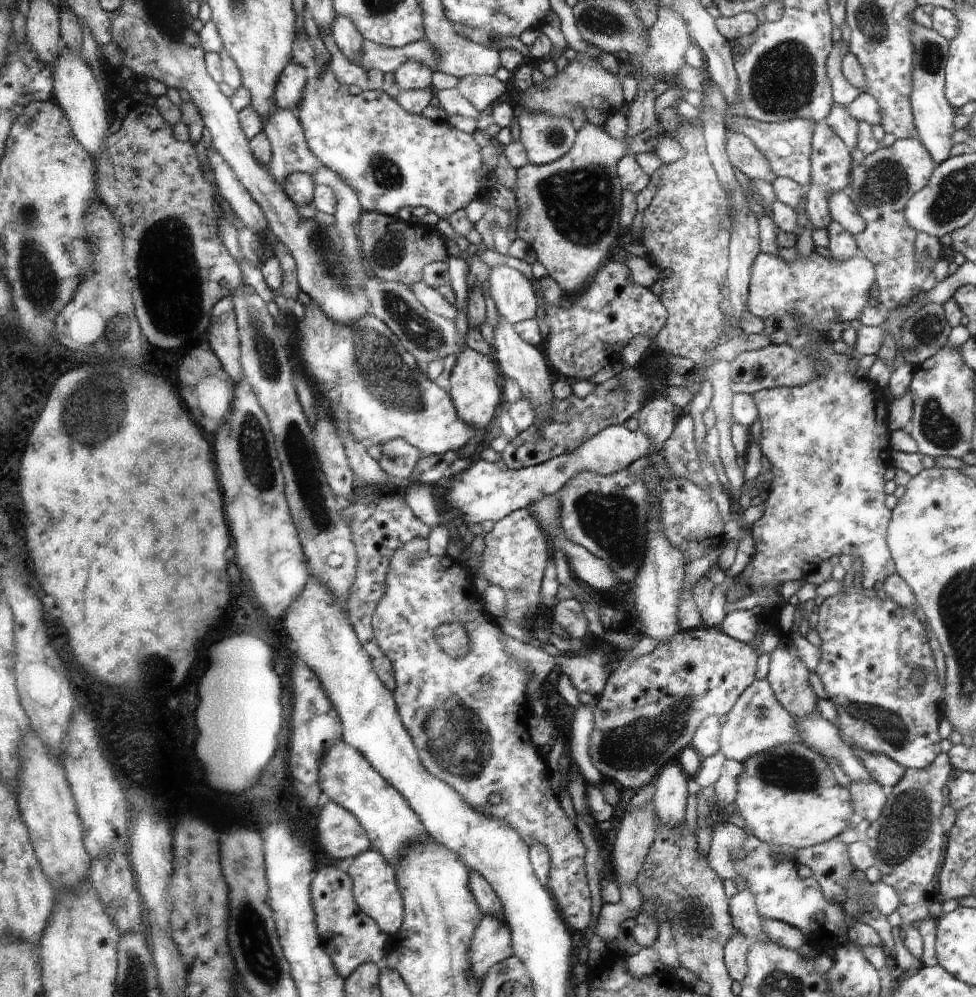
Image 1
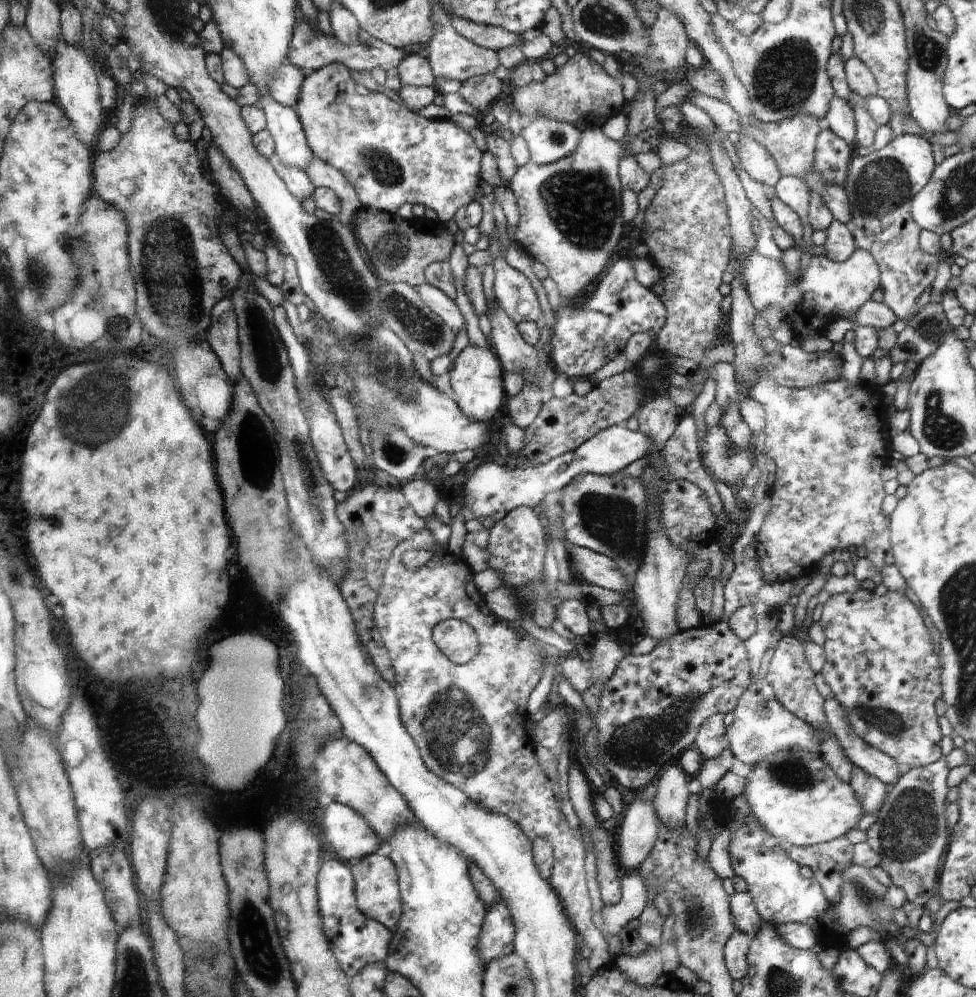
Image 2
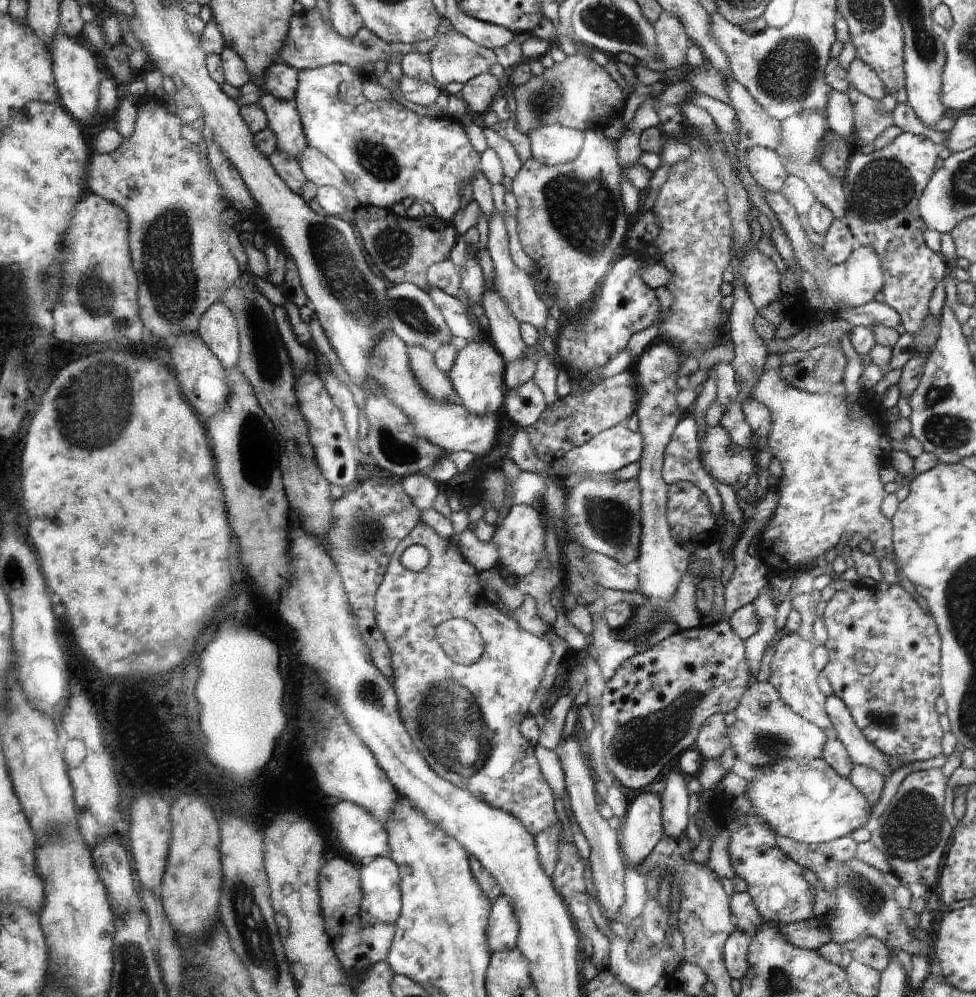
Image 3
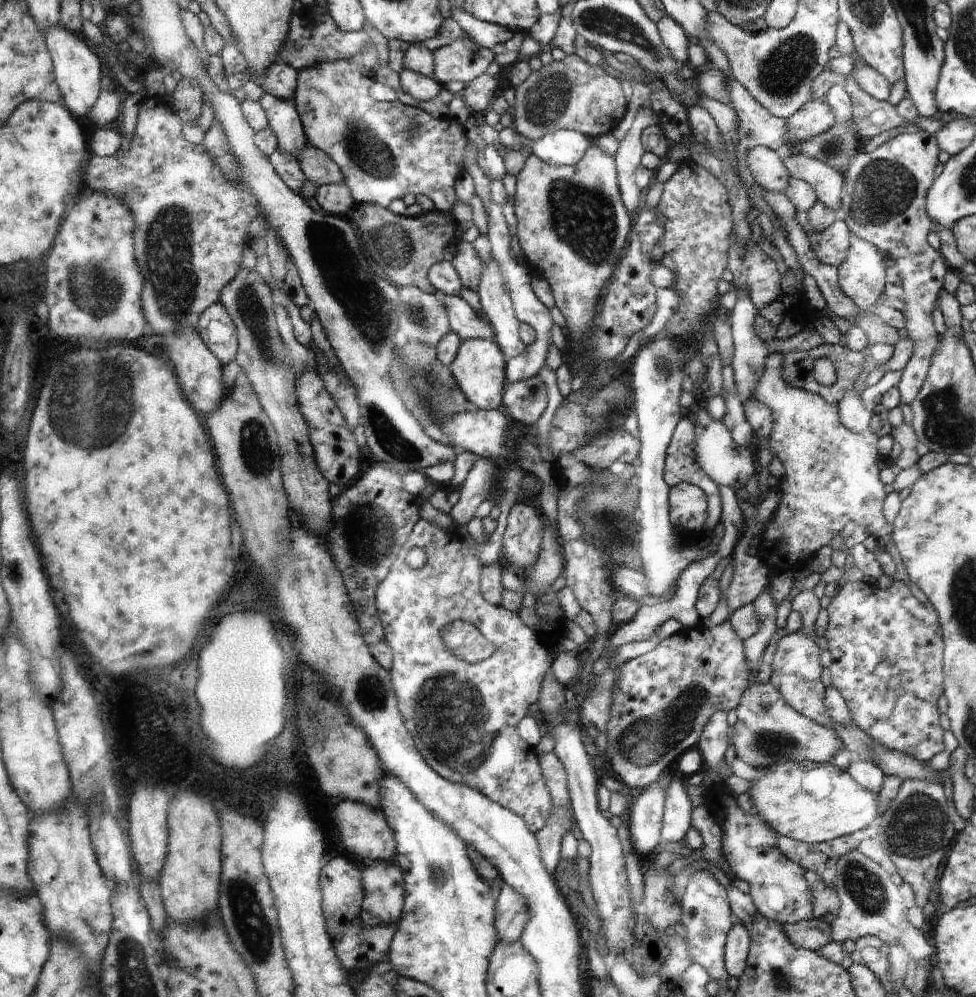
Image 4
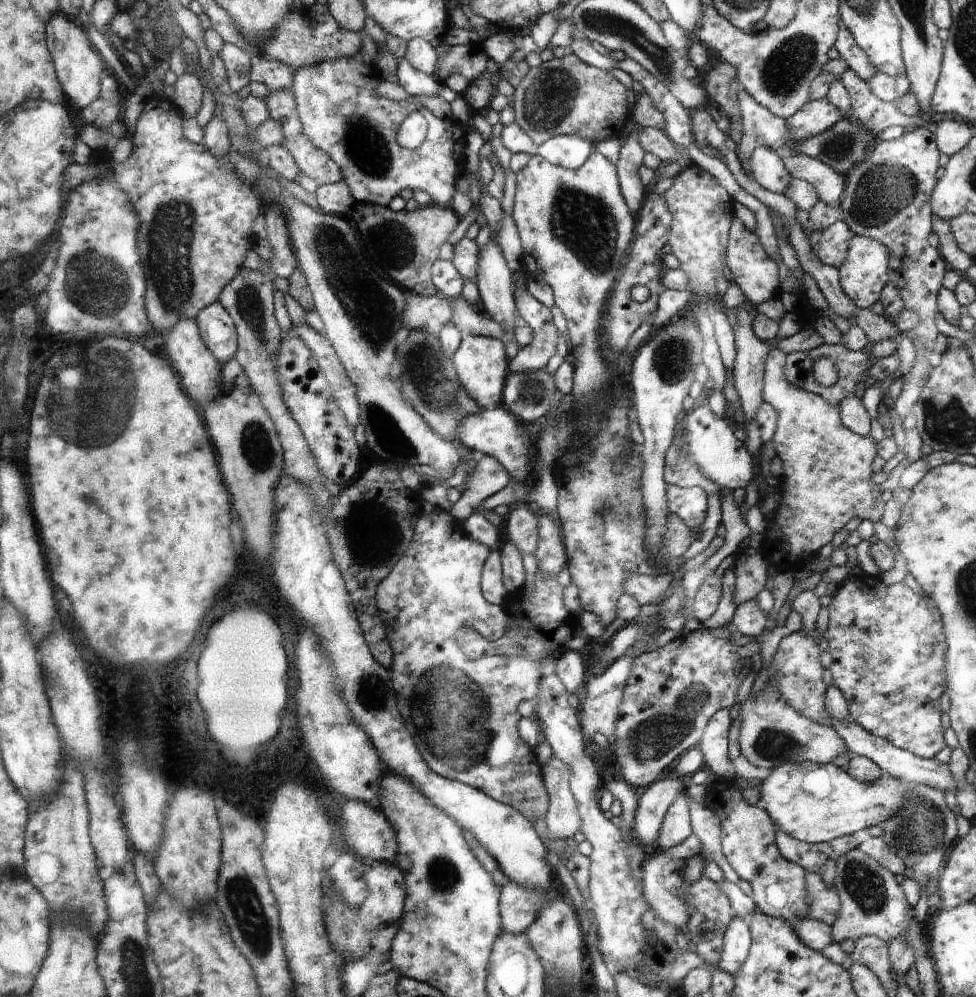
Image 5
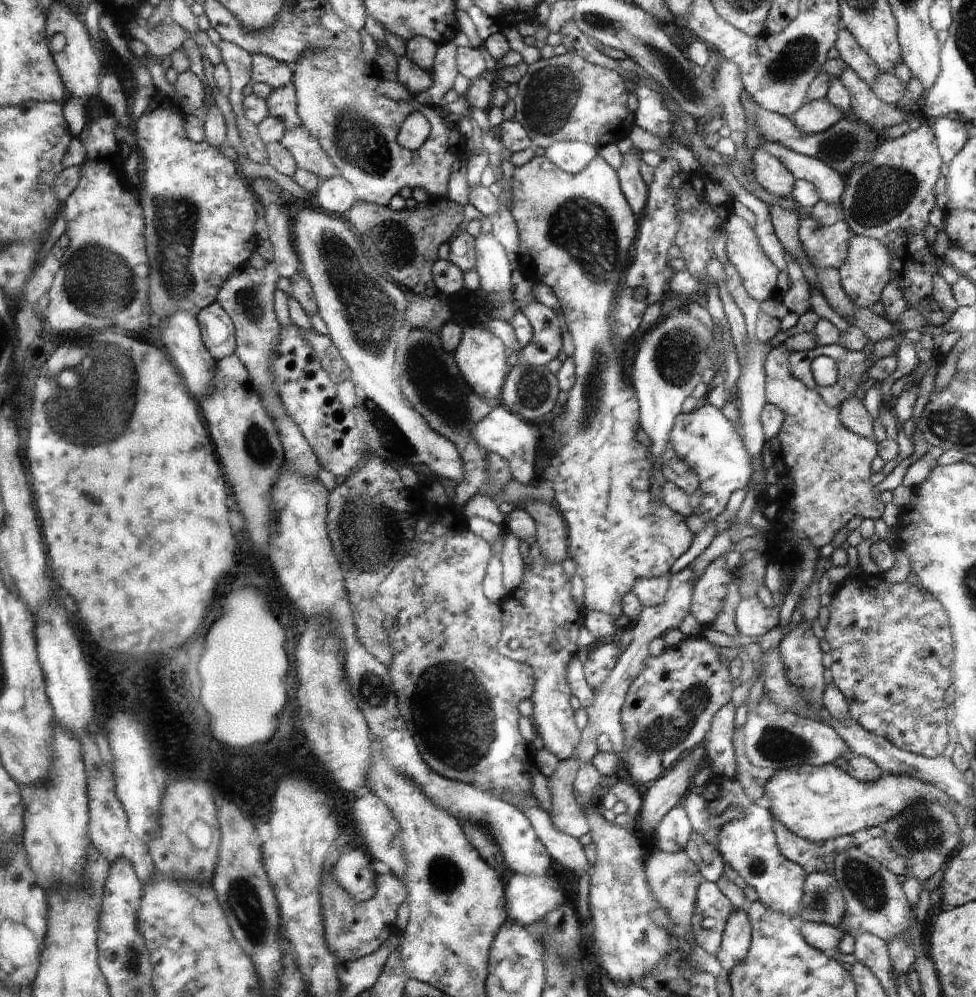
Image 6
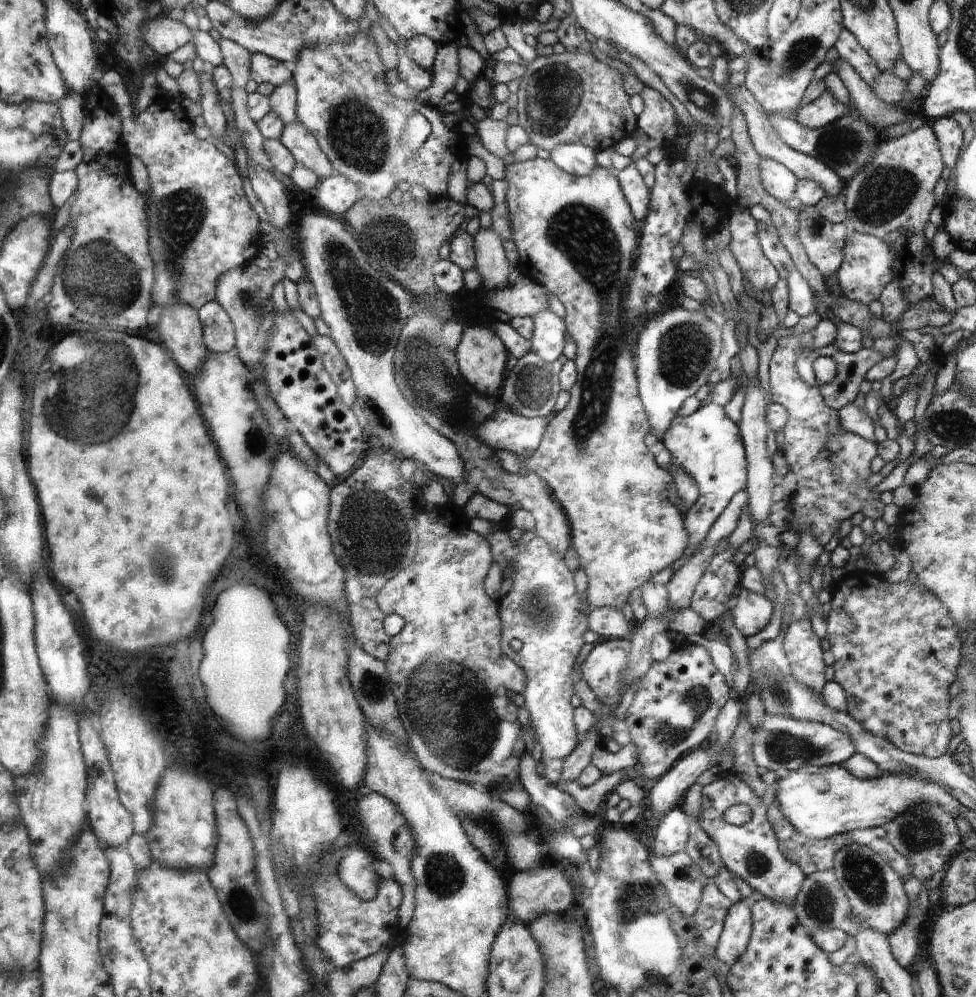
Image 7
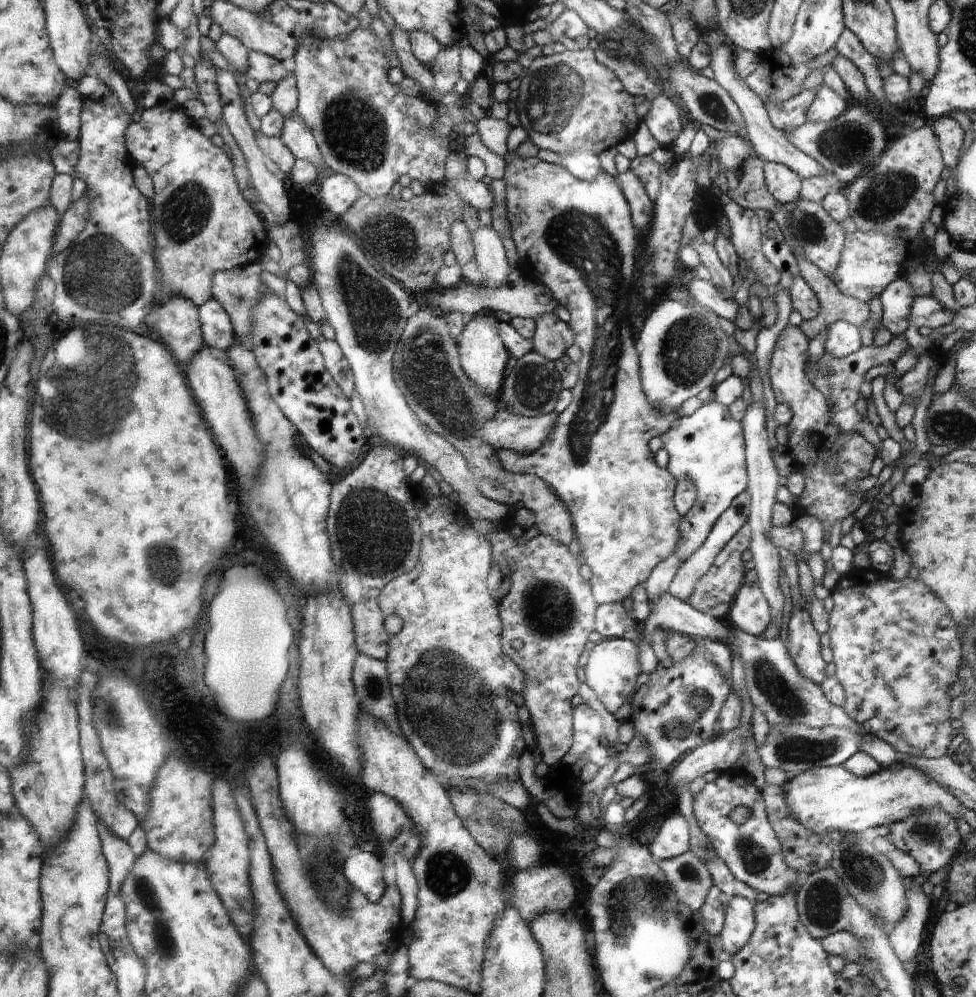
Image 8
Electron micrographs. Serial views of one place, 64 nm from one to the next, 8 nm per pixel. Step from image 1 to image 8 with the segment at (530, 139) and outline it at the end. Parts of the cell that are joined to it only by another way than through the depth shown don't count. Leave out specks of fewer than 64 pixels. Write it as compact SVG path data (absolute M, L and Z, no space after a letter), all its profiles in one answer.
M571 150L560 153L559 164L570 174L586 182L594 182L605 170L600 166L600 158L586 150Z

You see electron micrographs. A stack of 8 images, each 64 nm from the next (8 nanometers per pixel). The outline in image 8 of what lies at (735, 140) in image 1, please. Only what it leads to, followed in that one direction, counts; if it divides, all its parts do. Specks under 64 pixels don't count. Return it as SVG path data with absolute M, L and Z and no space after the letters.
M765 161L763 163L765 183L768 192L781 202L794 202L800 198L800 188L802 188L801 178L790 170L787 166L776 164L775 162Z

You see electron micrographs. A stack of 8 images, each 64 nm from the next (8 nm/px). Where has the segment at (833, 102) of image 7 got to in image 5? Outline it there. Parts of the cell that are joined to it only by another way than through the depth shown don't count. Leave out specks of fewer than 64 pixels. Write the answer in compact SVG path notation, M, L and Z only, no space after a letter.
M827 97L812 98L797 113L787 118L787 124L792 130L791 135L804 141L822 134L844 117L836 106L830 104Z

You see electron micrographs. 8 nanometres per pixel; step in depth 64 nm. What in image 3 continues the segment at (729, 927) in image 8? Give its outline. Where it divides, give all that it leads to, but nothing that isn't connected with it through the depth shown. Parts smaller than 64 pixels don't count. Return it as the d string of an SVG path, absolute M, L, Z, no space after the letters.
M737 929L726 940L724 961L732 979L740 981L746 975L748 971L747 955L750 944L752 944L752 938Z

